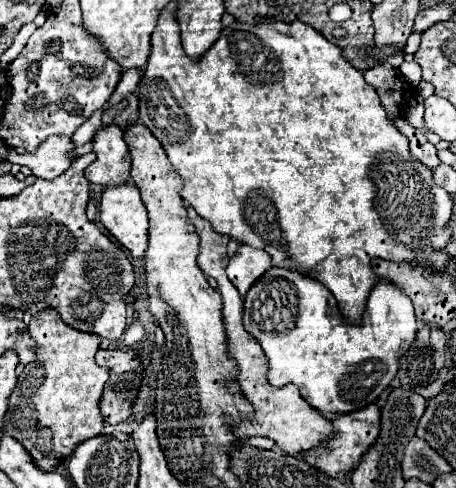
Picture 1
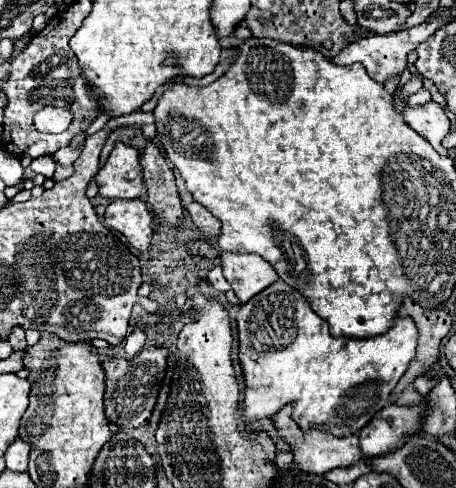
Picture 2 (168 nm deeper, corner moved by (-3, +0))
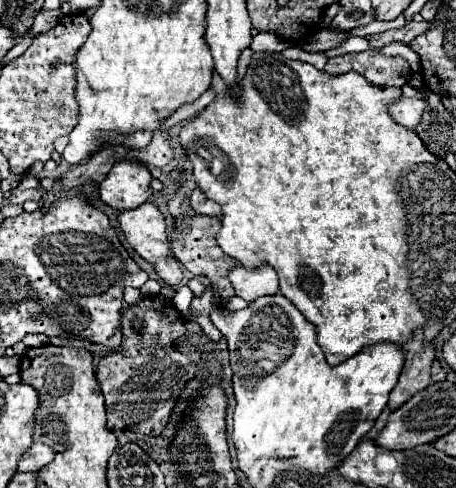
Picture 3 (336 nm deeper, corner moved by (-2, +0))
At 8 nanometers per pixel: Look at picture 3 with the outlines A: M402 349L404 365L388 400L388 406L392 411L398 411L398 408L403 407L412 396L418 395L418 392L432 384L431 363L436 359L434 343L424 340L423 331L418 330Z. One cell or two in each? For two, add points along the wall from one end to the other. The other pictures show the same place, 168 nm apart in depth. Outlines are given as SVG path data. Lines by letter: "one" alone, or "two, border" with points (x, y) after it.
A: one

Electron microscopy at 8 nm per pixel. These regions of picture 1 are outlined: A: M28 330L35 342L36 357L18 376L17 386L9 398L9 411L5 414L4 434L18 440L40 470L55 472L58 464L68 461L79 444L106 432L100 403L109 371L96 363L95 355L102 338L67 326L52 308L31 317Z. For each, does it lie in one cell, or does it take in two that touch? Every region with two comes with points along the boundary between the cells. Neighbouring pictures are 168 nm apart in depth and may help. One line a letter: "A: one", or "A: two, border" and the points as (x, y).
A: one

